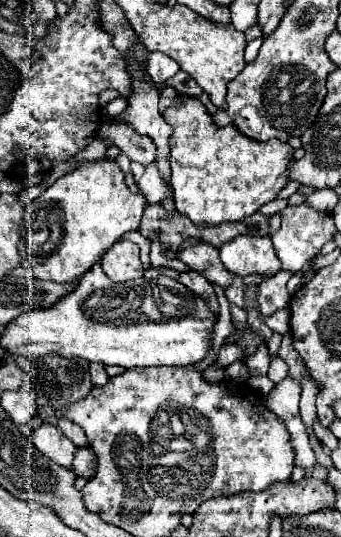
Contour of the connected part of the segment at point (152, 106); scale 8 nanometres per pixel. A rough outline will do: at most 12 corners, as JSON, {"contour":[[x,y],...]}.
{"contour":[[130,70],[134,94],[120,120],[130,122],[158,148],[156,164],[170,178],[172,128],[158,112],[160,92],[140,84],[142,72]]}

